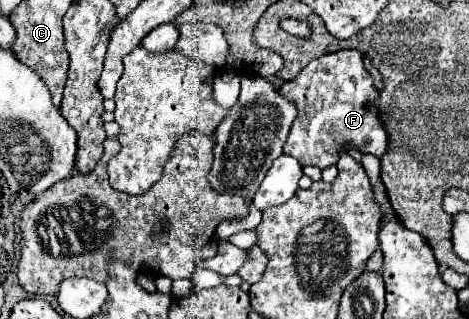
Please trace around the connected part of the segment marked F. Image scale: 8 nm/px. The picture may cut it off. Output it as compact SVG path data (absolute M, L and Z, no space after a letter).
M347 48L347 50L339 50L339 52L325 54L321 58L311 60L299 72L297 78L293 78L291 82L285 82L279 88L279 94L283 94L283 98L291 100L297 106L297 118L291 124L291 132L289 132L289 138L285 142L283 152L287 156L293 156L295 160L299 160L299 164L317 166L317 168L337 164L343 146L345 148L353 146L361 154L373 154L377 158L387 154L389 136L387 136L387 132L379 120L379 110L377 110L379 108L379 90L373 86L373 78L365 70L363 54L359 50Z

